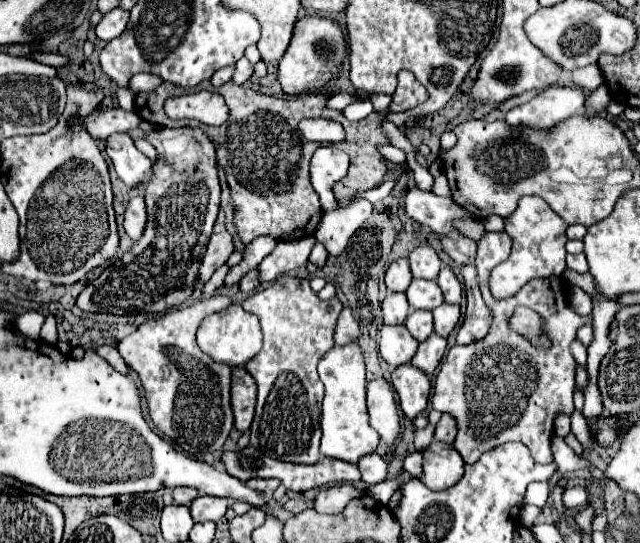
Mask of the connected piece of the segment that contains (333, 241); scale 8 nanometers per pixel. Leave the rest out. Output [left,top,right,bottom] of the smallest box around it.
[315,199,373,257]

